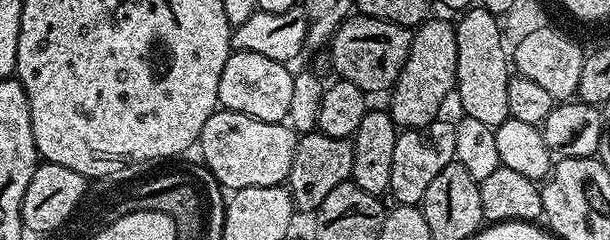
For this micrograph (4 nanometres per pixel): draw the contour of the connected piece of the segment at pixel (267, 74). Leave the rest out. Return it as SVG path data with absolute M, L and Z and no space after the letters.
M233 51L226 65L222 65L222 77L218 80L219 106L226 111L246 113L246 117L254 117L258 121L284 123L294 90L292 77L289 64L262 57L262 53Z

